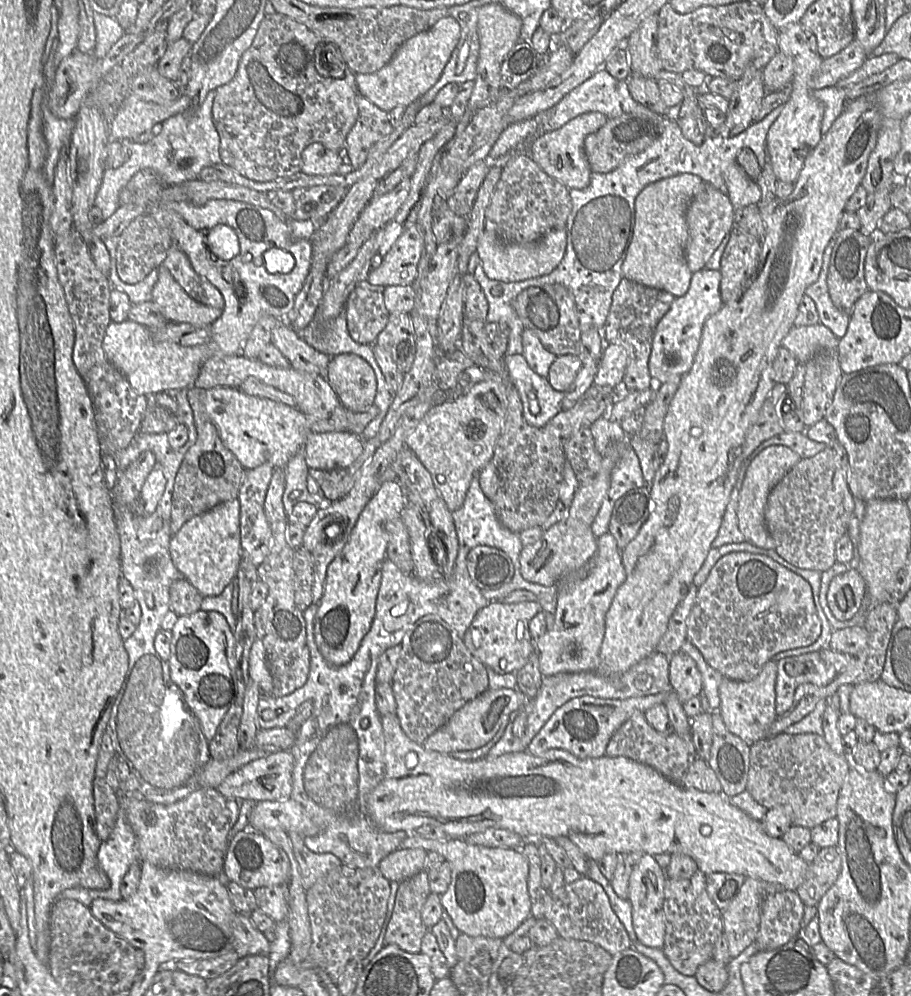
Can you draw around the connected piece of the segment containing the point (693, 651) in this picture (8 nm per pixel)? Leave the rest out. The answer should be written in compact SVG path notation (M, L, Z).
M685 642L681 647L681 652L688 655L696 664L698 670L700 671L702 675L703 680L703 692L708 700L710 711L705 712L715 712L718 710L720 706L720 696L719 696L719 686L724 680L724 676L714 668L712 668L704 659L701 652L690 642Z

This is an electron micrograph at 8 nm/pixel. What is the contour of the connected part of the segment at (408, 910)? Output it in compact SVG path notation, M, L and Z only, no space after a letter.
M425 870L399 883L393 911L384 932L385 945L396 945L412 954L420 953L422 939L429 930L422 921L421 912L430 894L428 872Z

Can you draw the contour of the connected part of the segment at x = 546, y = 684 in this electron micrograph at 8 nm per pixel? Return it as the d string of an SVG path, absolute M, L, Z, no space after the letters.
M654 651L649 656L630 667L626 672L619 675L605 676L601 675L599 672L590 671L581 673L558 673L543 677L540 690L537 696L532 699L532 712L528 715L526 727L522 735L516 736L513 733L514 726L511 730L512 724L510 724L503 734L503 739L492 746L486 757L495 758L509 752L525 751L529 743L545 725L551 715L559 707L574 698L593 696L602 699L624 700L670 691L668 664L668 657Z

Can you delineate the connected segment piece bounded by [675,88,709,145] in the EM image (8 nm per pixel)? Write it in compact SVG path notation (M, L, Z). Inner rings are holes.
M701 88L696 89L696 93L685 93L675 120L682 134L696 145L703 143L709 136L707 123L698 102L699 89Z

